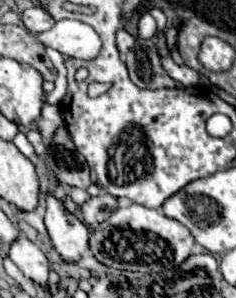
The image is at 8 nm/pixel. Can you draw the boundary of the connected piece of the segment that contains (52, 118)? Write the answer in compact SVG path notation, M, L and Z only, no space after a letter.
M45 103L45 107L43 107L41 119L39 119L37 123L39 123L39 131L41 131L41 135L43 135L45 139L49 139L59 127L65 127L65 121L63 121L63 117L61 117L59 107L53 107L53 105L47 105L47 103Z

